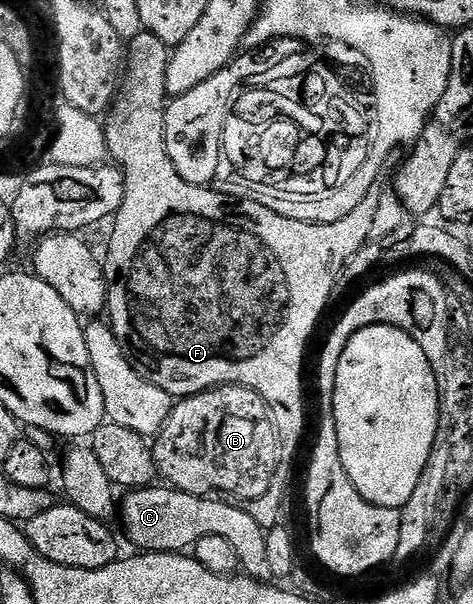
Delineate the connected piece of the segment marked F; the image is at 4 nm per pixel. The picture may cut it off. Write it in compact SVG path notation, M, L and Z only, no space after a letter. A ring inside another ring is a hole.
M144 31L137 35L125 49L125 72L121 78L120 88L105 121L110 127L105 128L105 139L107 140L107 152L110 160L123 171L123 182L125 183L125 199L121 207L115 212L111 229L111 242L107 245L107 261L102 262L103 278L107 281L107 309L109 324L117 339L127 350L127 358L131 366L140 373L146 381L161 387L173 399L192 397L198 393L206 393L207 390L220 385L244 385L247 389L257 391L261 399L265 399L267 408L270 409L276 430L281 431L281 445L284 450L295 449L299 440L303 437L303 356L307 353L307 344L327 309L327 300L331 292L336 292L339 272L361 251L361 247L372 240L373 219L377 216L379 202L385 196L382 184L375 184L367 192L365 199L353 207L337 223L325 223L314 225L308 221L297 219L285 219L275 212L269 211L269 207L261 207L258 199L250 201L247 195L241 197L230 197L220 193L214 187L200 187L190 185L181 175L177 175L177 167L169 159L169 151L165 147L165 115L169 104L167 97L167 69L169 70L169 47L157 39L157 35Z

